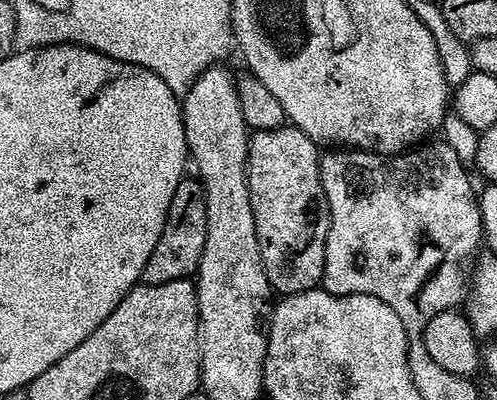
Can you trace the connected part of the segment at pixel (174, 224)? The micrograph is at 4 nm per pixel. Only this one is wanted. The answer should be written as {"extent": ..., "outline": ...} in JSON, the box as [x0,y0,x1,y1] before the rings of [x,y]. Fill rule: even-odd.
{"extent":[140,176,206,286],"outline":[[[185,176],[174,191],[174,200],[170,200],[170,212],[166,212],[166,224],[146,268],[142,268],[140,282],[145,286],[161,286],[170,280],[192,278],[195,275],[202,248],[206,248],[206,196],[203,181]],[[196,181],[196,182],[195,182]]]}

